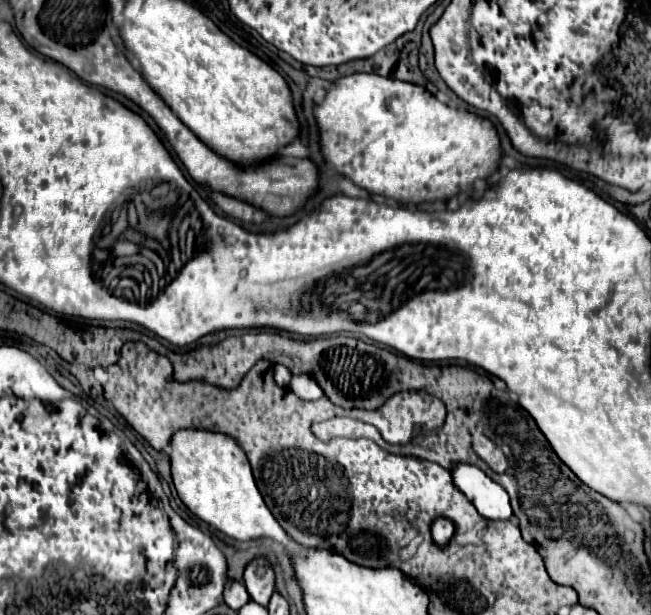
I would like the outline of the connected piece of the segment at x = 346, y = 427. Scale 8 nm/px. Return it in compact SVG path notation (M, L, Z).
M335 417L329 419L325 423L317 423L313 425L313 433L321 439L321 441L329 441L333 437L349 437L349 439L371 439L375 441L381 449L393 453L393 455L401 455L399 445L385 445L385 441L381 441L381 435L377 433L377 429L373 425L355 421L355 419L347 419L347 417Z

